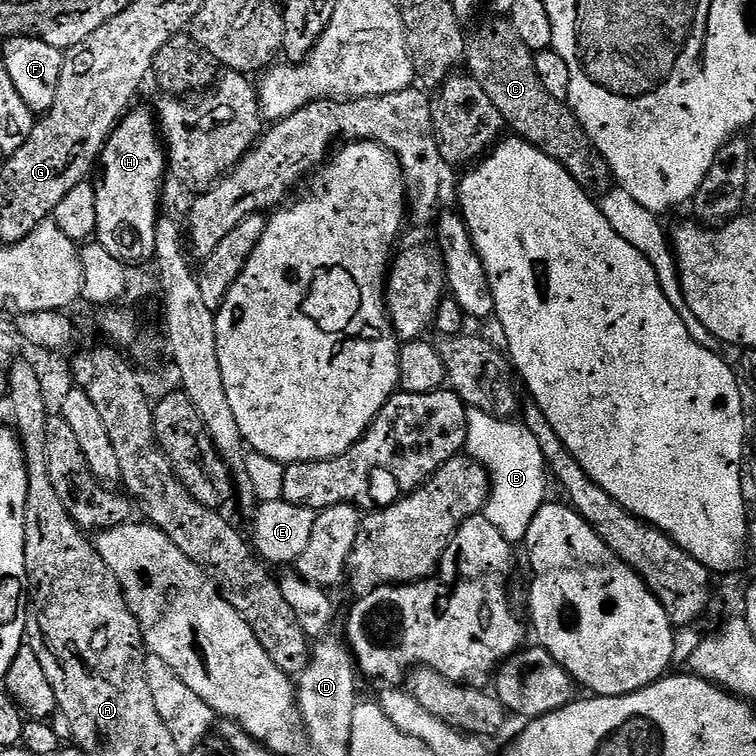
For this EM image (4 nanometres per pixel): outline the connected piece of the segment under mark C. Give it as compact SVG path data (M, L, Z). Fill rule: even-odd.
M511 19L488 20L476 33L467 37L467 71L486 90L490 102L498 106L505 125L512 128L521 140L529 140L535 148L540 148L554 162L561 164L589 194L611 192L613 177L608 171L606 158L594 146L586 130L578 122L567 103L554 94L549 94L534 70L534 53L518 38Z

